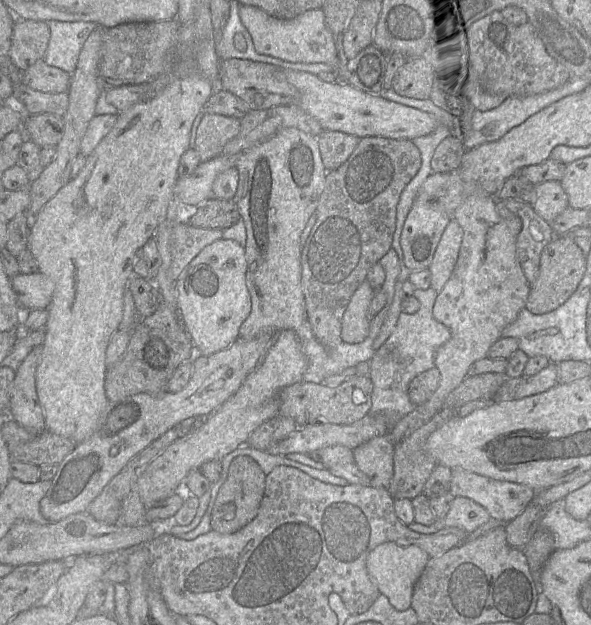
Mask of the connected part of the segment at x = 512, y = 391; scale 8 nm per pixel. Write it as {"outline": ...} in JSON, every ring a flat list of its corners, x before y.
{"outline":[[550,362,535,375,507,378,491,401,501,402,522,399,542,393,557,383,557,363]]}

